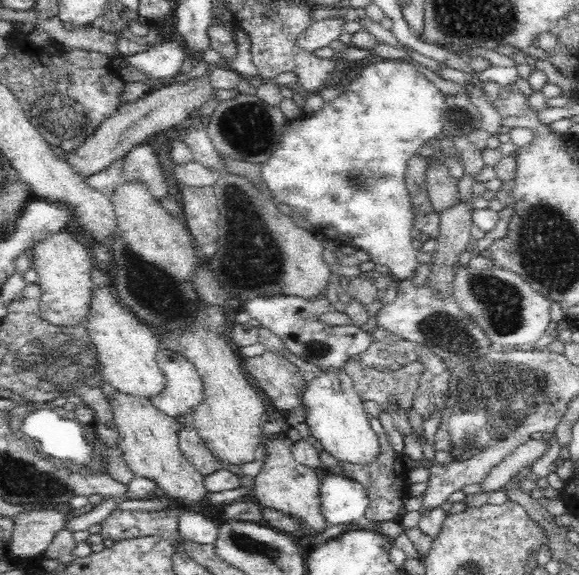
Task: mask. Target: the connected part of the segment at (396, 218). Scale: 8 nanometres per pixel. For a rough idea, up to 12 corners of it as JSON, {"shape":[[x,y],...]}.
{"shape":[[382,60],[261,166],[323,236],[410,281],[408,160],[440,92]]}

